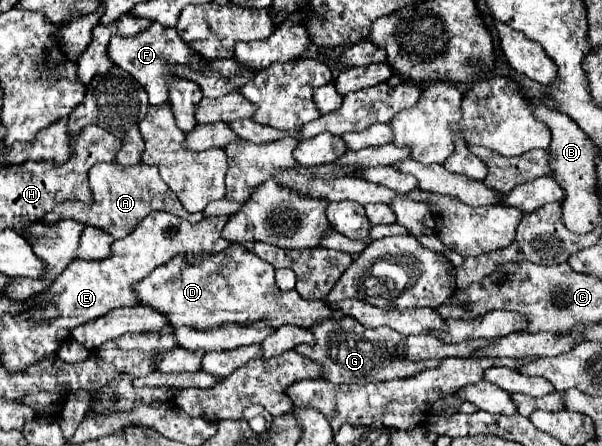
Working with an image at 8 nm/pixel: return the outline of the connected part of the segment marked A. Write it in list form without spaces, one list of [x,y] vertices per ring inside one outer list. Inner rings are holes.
[[[97,163],[89,171],[89,183],[93,201],[91,203],[79,203],[79,201],[67,201],[63,203],[63,211],[51,211],[45,213],[41,219],[45,225],[53,225],[63,219],[73,219],[83,225],[93,225],[109,233],[113,239],[127,237],[139,221],[143,221],[151,211],[167,211],[175,213],[187,221],[199,221],[203,219],[203,213],[189,213],[181,207],[179,199],[173,195],[173,191],[163,183],[159,169],[153,165],[137,163],[137,165],[121,165],[121,163]]]

